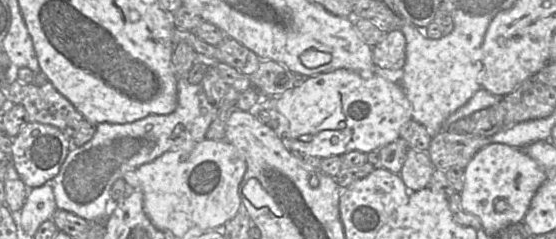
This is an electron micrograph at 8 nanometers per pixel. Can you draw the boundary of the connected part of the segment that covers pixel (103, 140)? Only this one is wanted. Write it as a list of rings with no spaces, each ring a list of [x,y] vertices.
[[[184,77],[178,80],[177,107],[172,113],[150,115],[126,124],[97,124],[93,137],[87,143],[70,149],[53,179],[57,209],[71,212],[90,223],[103,221],[112,206],[111,188],[116,180],[165,152],[191,152],[206,138],[215,113],[216,108],[208,101],[202,84],[192,84],[188,77]]]

